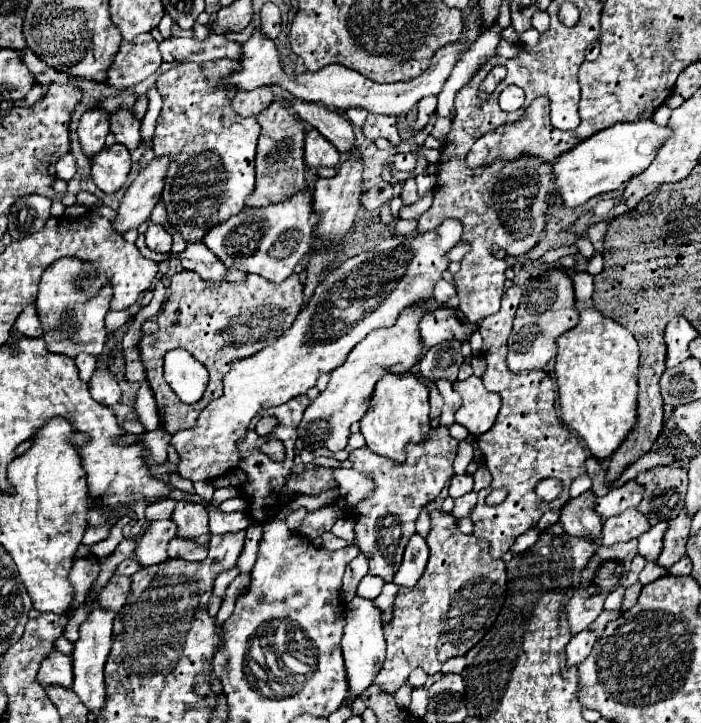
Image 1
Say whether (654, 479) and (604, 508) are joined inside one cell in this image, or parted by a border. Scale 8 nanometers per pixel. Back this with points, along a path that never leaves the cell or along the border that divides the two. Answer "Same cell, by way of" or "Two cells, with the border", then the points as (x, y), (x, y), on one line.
Two cells, with the border (635, 480), (637, 484), (640, 484), (644, 488), (644, 496), (641, 500), (641, 503), (637, 506), (637, 509)

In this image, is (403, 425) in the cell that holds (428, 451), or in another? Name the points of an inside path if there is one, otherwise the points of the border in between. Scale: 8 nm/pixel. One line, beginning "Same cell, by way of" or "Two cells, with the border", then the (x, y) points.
Two cells, with the border (366, 445), (375, 454), (389, 458), (389, 460), (394, 460), (399, 464), (404, 464), (407, 459), (406, 447), (426, 442), (432, 429)

